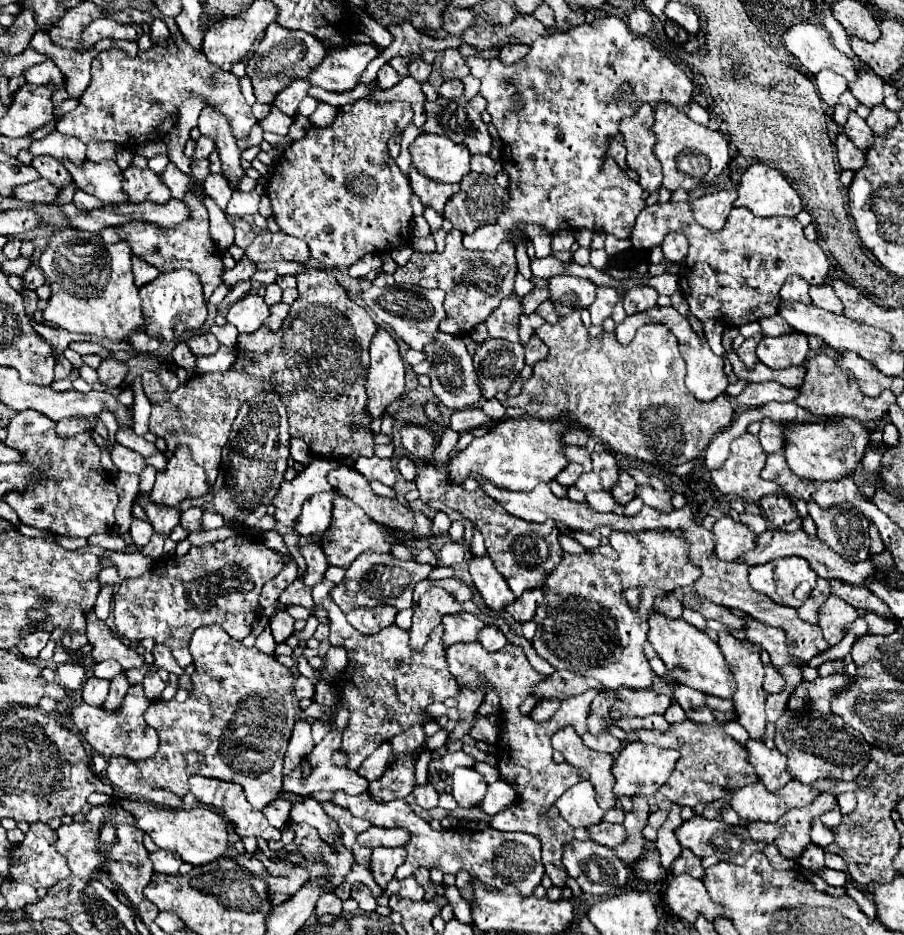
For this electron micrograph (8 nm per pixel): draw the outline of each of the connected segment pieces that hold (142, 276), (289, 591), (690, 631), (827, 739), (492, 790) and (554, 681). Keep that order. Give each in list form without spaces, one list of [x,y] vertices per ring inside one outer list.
[[[133,257],[133,275],[135,275],[137,287],[141,287],[145,283],[151,283],[159,275],[159,269],[153,267],[153,265],[149,265],[149,263],[145,263],[139,257]]]
[[[295,579],[283,593],[281,593],[281,603],[285,605],[301,605],[301,607],[313,607],[313,599],[311,599],[311,589],[305,587],[301,583],[301,579]]]
[[[661,613],[651,615],[649,619],[649,643],[653,645],[655,653],[659,655],[659,659],[667,665],[669,671],[683,671],[685,675],[677,675],[681,677],[679,683],[693,687],[693,689],[701,689],[705,695],[713,695],[713,697],[721,697],[721,699],[731,699],[735,693],[735,679],[731,679],[731,671],[719,651],[719,645],[713,643],[705,633],[697,631],[693,625],[685,623],[683,619],[669,619]]]
[[[787,709],[775,725],[775,745],[783,755],[787,755],[791,775],[801,783],[815,783],[827,777],[853,781],[869,763],[871,745],[857,729],[853,729],[833,713]]]
[[[495,781],[489,785],[489,789],[487,789],[483,801],[477,805],[477,809],[485,811],[487,815],[495,815],[503,807],[507,807],[507,803],[511,803],[511,799],[515,799],[515,793],[511,791],[511,787],[503,785],[501,781]]]
[[[555,671],[553,675],[549,675],[543,683],[539,683],[535,687],[535,695],[541,695],[545,699],[551,699],[551,697],[569,699],[569,697],[581,695],[589,689],[601,691],[603,685],[597,679],[575,675],[573,671]]]

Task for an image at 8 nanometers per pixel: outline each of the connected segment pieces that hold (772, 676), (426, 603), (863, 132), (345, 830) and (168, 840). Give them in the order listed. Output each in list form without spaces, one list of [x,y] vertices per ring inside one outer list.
[[[765,665],[765,683],[763,683],[765,693],[779,693],[783,685],[785,685],[785,679],[781,677],[781,673],[775,671],[775,667]]]
[[[431,587],[429,591],[425,591],[413,615],[409,647],[413,651],[419,651],[419,647],[427,643],[429,633],[441,623],[443,615],[461,613],[461,611],[463,611],[463,605],[449,591],[441,587]]]
[[[853,111],[847,117],[847,123],[843,125],[843,133],[855,143],[855,147],[859,147],[861,151],[867,151],[869,141],[873,137],[873,131],[867,127],[867,123]]]
[[[327,801],[327,803],[323,803],[323,809],[325,809],[325,813],[331,819],[337,821],[337,825],[341,829],[341,841],[343,841],[343,845],[347,849],[353,847],[353,843],[357,841],[357,835],[359,833],[363,833],[363,831],[367,831],[371,827],[371,823],[367,823],[363,819],[355,819],[349,811],[343,811],[343,807],[339,807],[335,803],[329,803]]]
[[[121,801],[121,803],[127,811],[135,815],[137,829],[147,833],[157,847],[177,851],[185,863],[199,867],[227,853],[227,823],[219,813],[211,809],[205,807],[163,809],[163,807],[155,807],[153,803],[139,803],[139,801]]]

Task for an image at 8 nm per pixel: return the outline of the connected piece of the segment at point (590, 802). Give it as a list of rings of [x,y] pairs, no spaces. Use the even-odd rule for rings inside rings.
[[[589,781],[577,783],[569,787],[557,801],[555,807],[559,809],[559,815],[571,825],[571,827],[589,827],[595,823],[601,823],[605,811],[595,801],[595,791]]]

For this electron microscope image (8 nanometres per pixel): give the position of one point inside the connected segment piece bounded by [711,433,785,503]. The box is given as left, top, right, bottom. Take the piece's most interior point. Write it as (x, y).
(740, 475)

